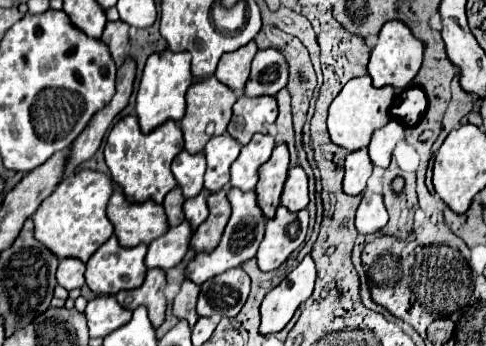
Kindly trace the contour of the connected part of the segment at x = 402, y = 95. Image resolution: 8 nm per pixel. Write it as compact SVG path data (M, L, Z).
M410 85L394 95L392 117L404 121L406 125L416 125L426 113L426 93L418 85Z

